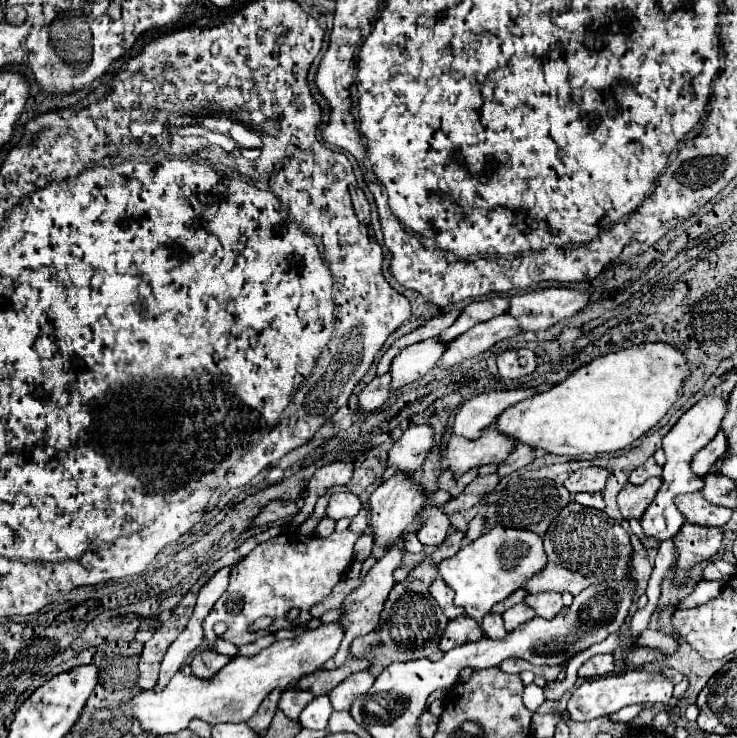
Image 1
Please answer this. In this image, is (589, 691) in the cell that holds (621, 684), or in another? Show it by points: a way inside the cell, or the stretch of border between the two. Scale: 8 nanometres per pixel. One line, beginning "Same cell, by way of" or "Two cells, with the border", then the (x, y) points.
Same cell, by way of (605, 689)

